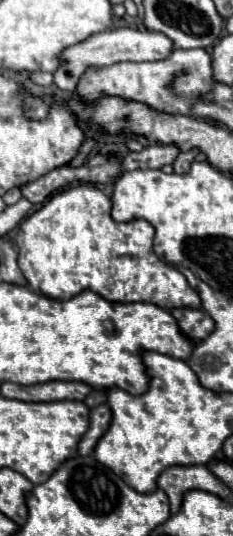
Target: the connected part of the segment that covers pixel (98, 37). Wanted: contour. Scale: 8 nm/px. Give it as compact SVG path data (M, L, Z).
M113 29L113 31L103 31L103 33L95 33L89 39L85 39L83 43L77 43L69 49L63 51L63 65L55 71L55 85L63 91L75 91L79 77L83 75L83 71L87 67L105 67L105 65L113 65L119 61L161 61L165 57L169 57L169 53L173 51L173 41L163 35L163 33L151 33L147 29L139 31L139 29Z

